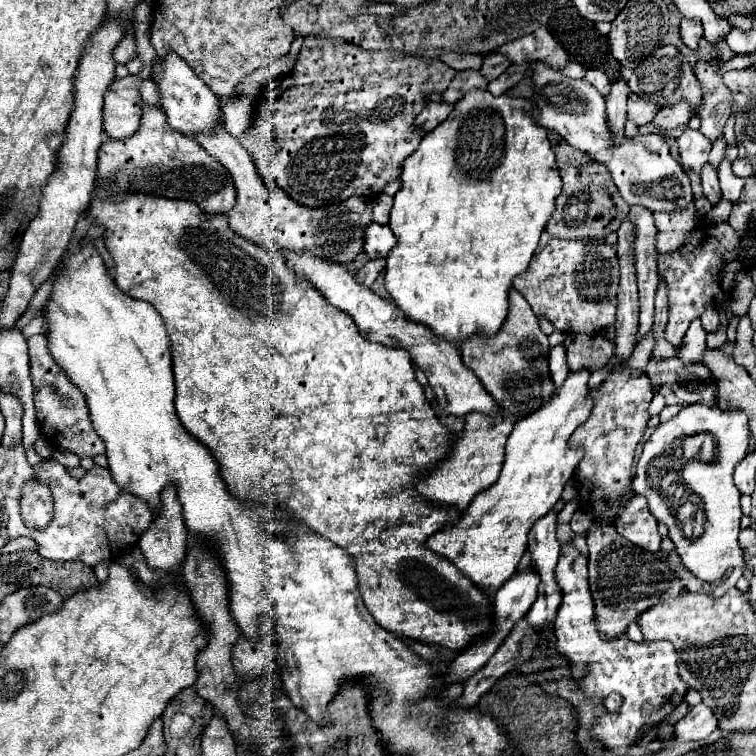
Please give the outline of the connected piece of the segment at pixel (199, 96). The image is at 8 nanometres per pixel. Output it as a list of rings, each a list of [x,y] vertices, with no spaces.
[[[167,54],[165,58],[155,58],[151,64],[151,80],[159,88],[161,96],[161,108],[167,116],[167,122],[171,128],[175,128],[181,134],[195,136],[199,132],[213,134],[217,124],[221,122],[221,102],[213,94],[213,90],[195,76],[195,72],[181,60],[177,54]]]

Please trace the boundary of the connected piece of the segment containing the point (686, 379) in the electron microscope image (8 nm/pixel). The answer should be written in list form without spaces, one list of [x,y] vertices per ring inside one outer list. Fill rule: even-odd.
[[[669,358],[669,360],[661,360],[655,362],[651,360],[645,368],[651,384],[661,384],[661,386],[669,386],[677,400],[681,404],[705,404],[705,406],[717,406],[717,384],[713,384],[713,374],[709,372],[709,368],[705,368],[703,364],[693,364],[693,366],[683,366],[679,362],[679,358]]]

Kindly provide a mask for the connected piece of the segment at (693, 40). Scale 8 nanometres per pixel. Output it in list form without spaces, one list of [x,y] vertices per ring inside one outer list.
[[[683,18],[683,20],[681,20],[681,38],[683,38],[683,44],[685,44],[687,48],[695,50],[701,36],[703,36],[701,20],[689,20],[689,18]]]

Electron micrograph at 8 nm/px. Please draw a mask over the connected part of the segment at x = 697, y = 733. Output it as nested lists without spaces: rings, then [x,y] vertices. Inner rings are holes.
[[[703,702],[693,706],[685,718],[681,718],[673,726],[675,742],[691,742],[691,740],[705,740],[717,728],[717,720]]]

